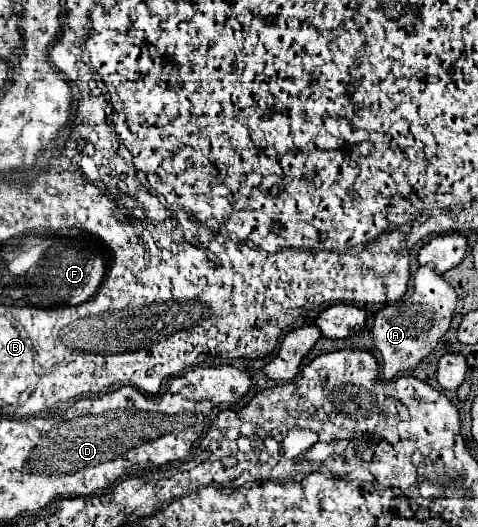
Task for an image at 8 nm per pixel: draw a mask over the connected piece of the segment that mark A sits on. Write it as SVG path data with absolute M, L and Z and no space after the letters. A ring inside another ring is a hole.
M423 265L415 271L413 287L407 295L409 295L407 301L397 301L395 305L387 305L385 309L381 309L371 329L373 343L383 355L385 381L395 379L405 371L417 367L419 361L435 349L437 341L445 335L445 331L451 325L453 309L457 303L457 295L451 289L451 285L443 281L443 277L437 275L429 265ZM417 323L419 323L419 329L417 329Z

